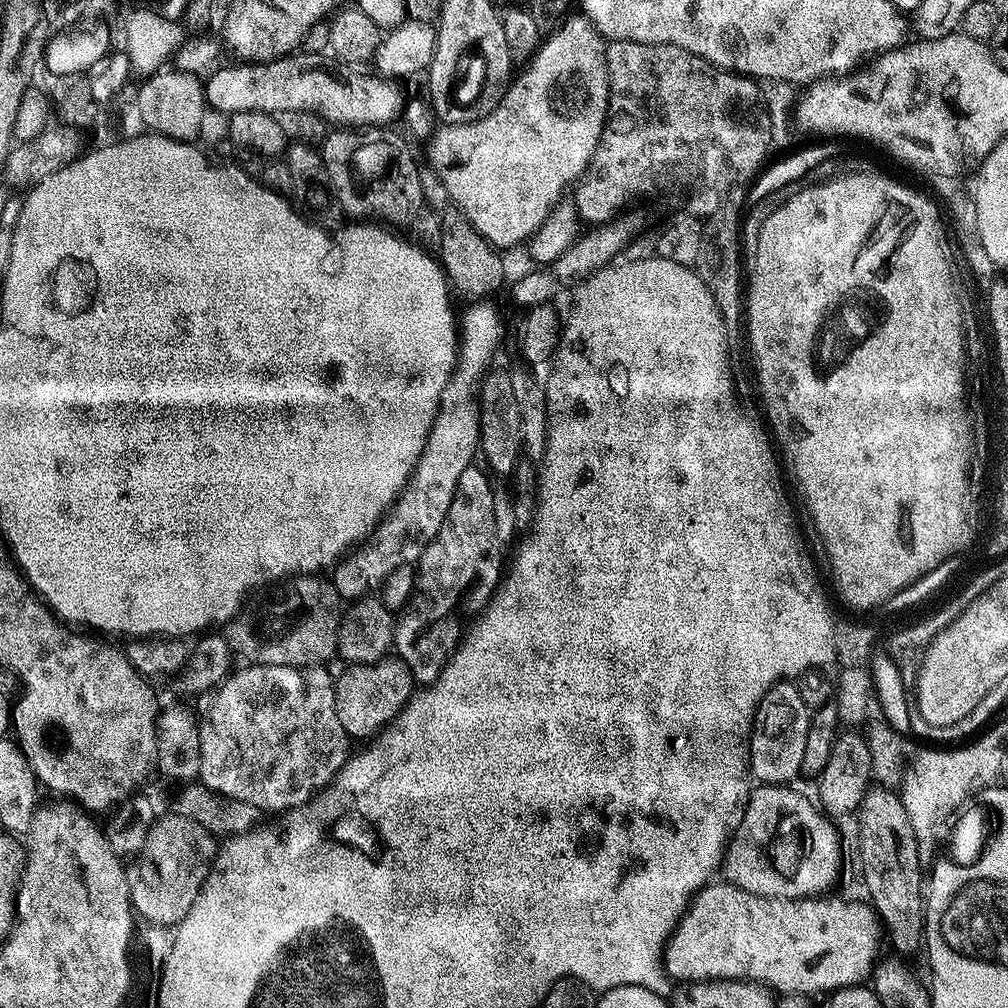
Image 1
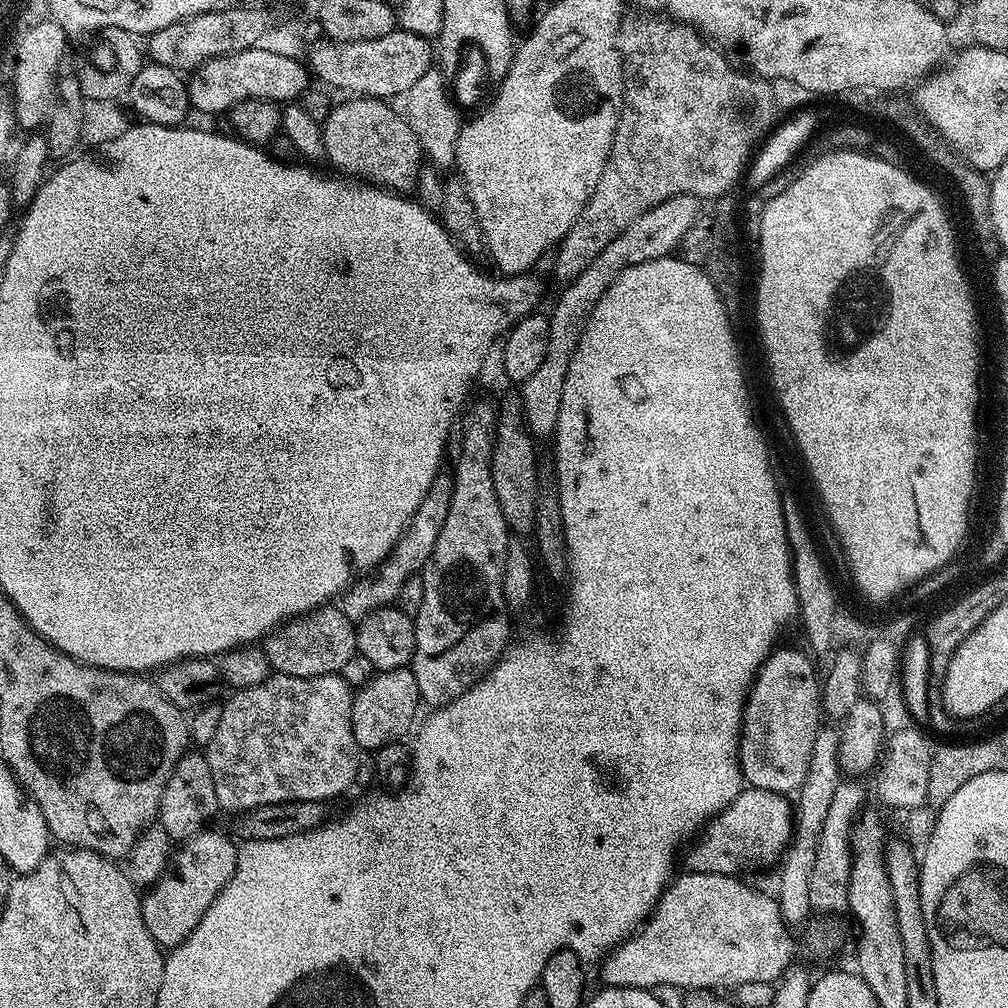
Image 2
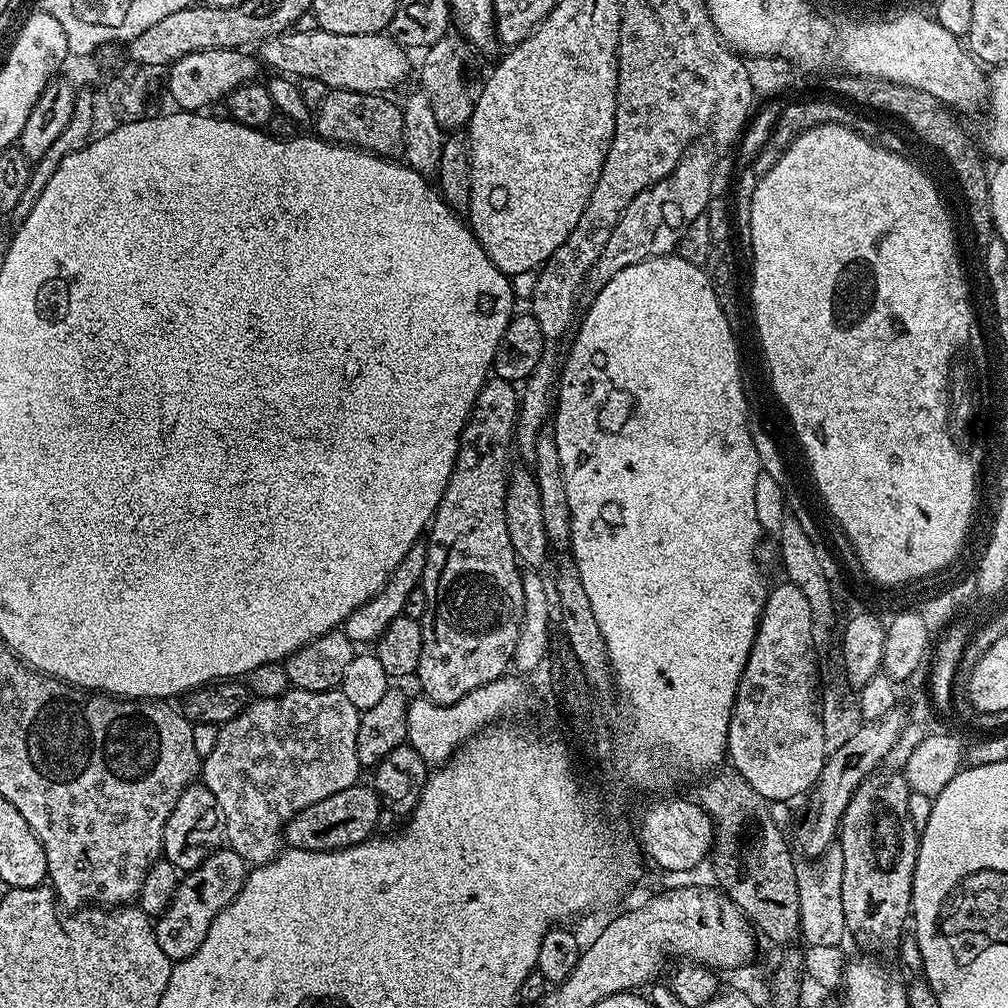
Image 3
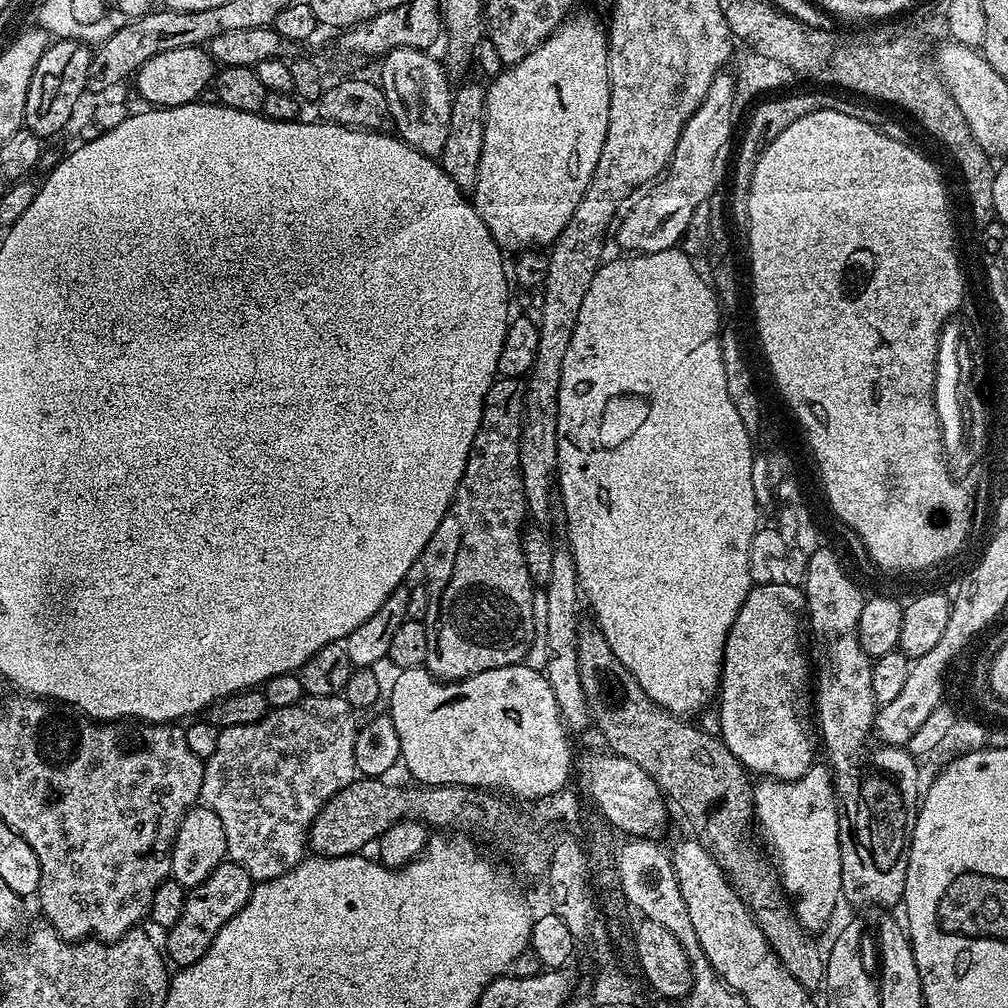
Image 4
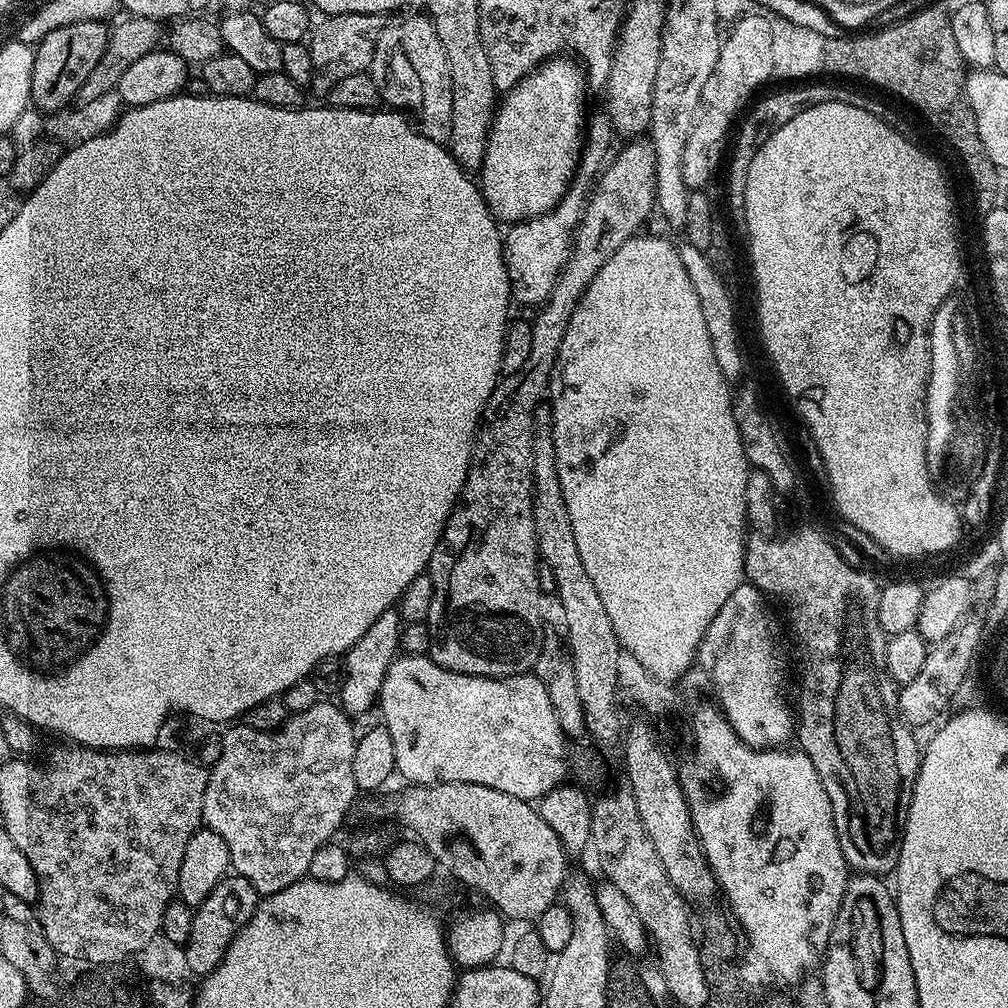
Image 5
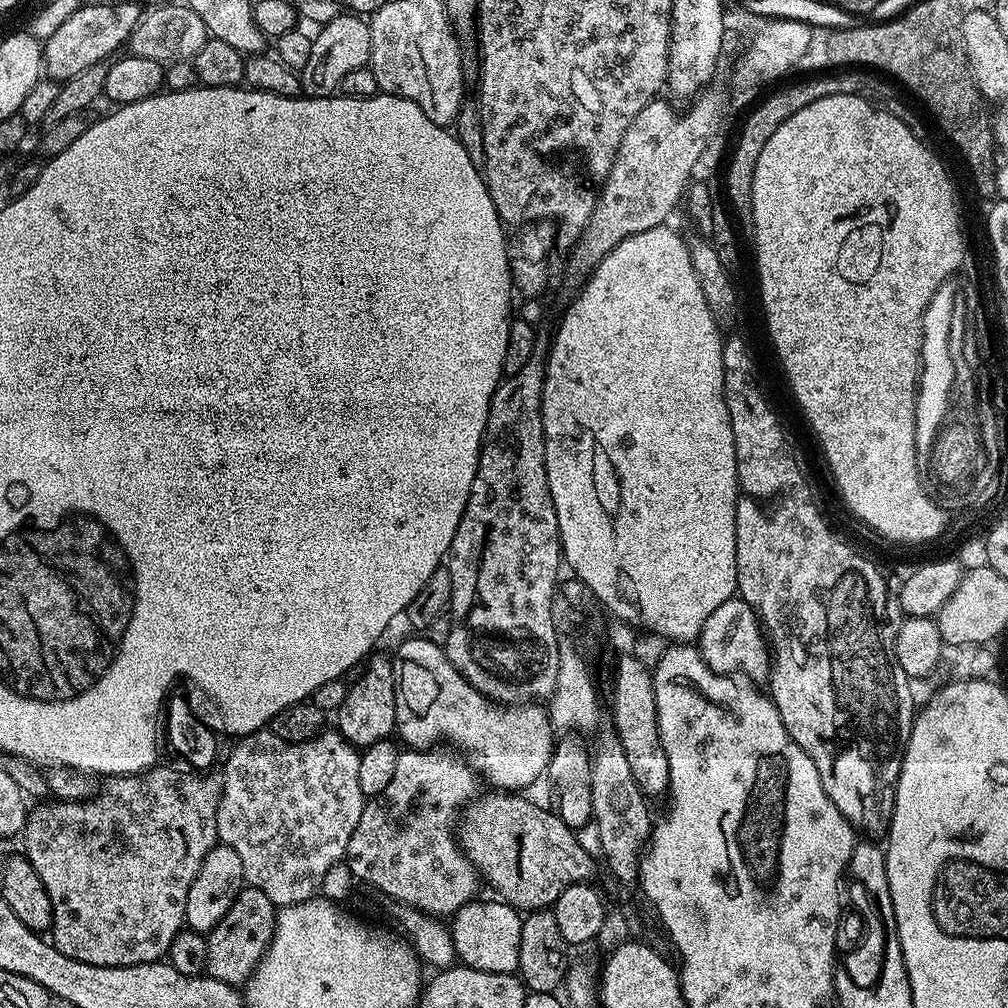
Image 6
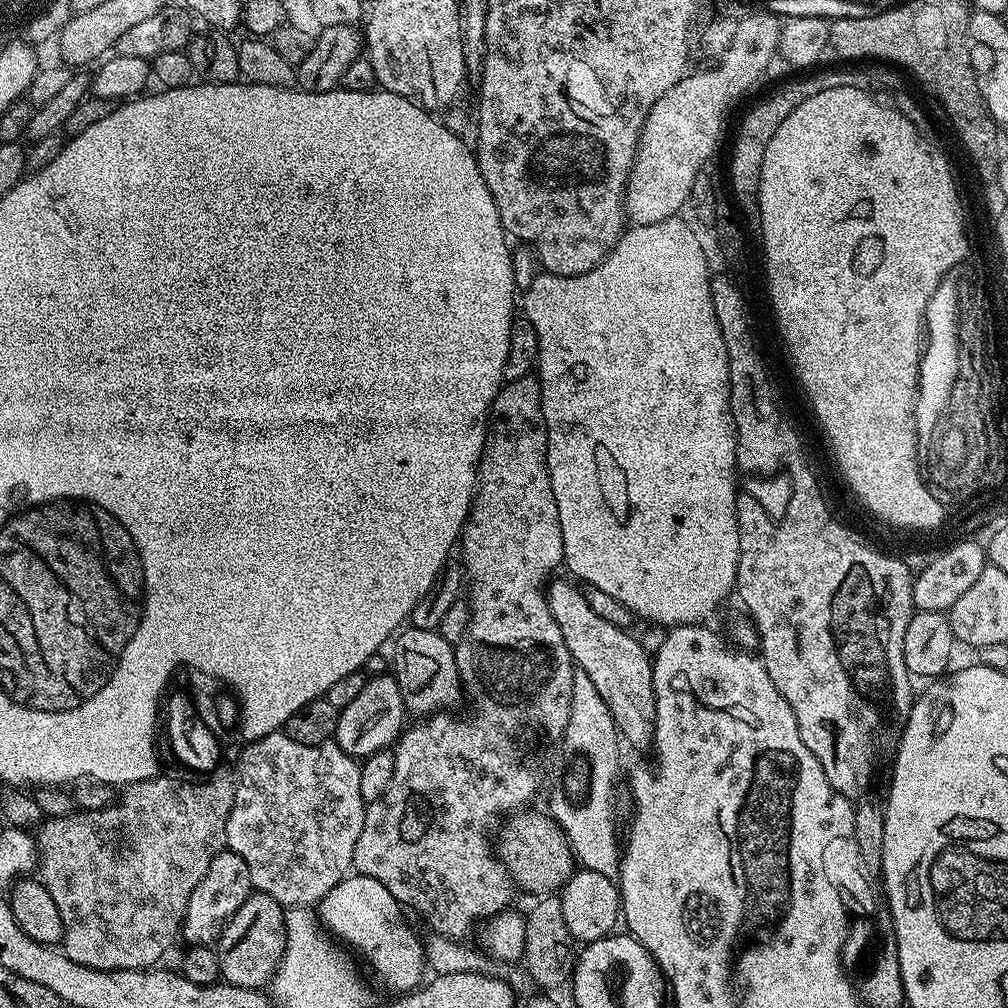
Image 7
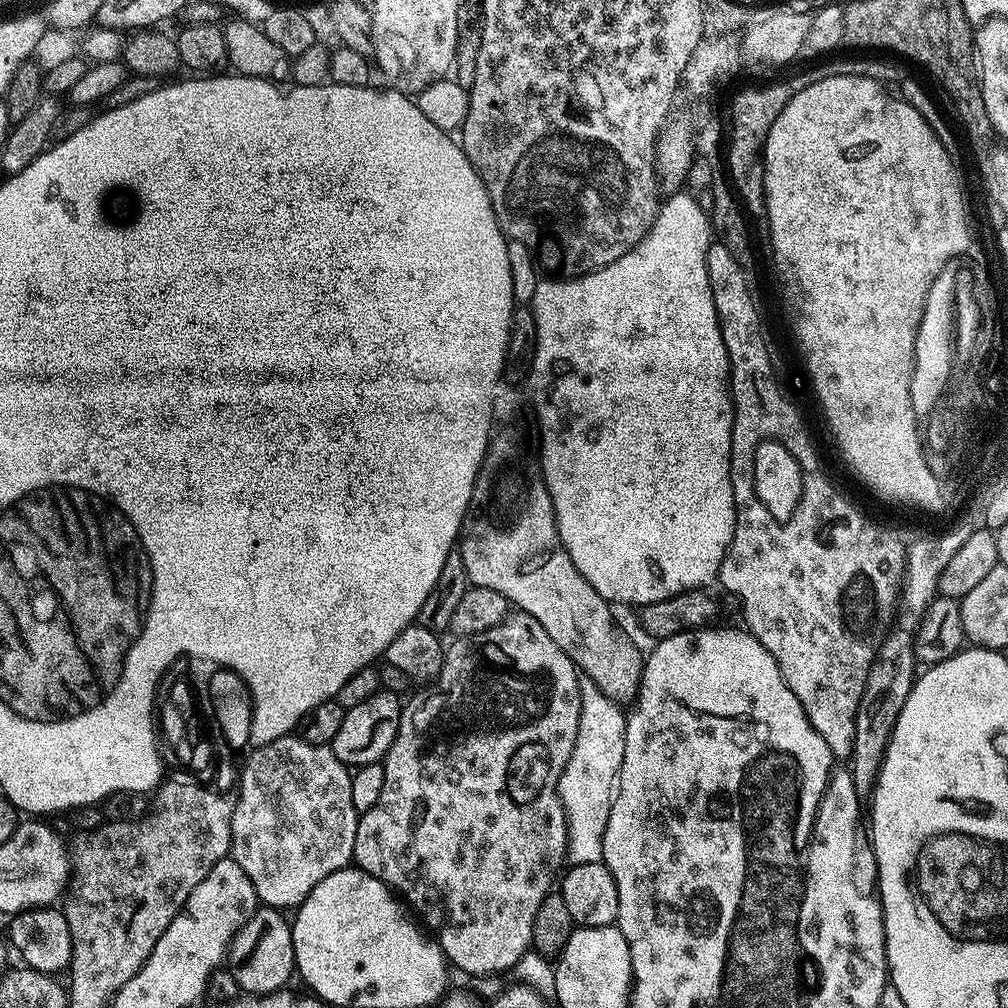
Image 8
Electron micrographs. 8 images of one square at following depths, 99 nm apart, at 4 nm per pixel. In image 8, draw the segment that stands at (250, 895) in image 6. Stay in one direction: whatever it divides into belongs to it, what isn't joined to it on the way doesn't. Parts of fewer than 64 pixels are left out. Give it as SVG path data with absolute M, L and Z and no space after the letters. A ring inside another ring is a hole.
M257 907L247 922L237 930L228 947L226 967L232 971L241 993L267 994L281 991L296 972L292 926L284 921L281 909Z

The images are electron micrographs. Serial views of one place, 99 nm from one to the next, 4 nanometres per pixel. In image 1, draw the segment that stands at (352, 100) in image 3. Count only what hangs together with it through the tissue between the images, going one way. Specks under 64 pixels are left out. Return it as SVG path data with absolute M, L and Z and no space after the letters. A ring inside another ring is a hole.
M336 126L322 141L320 157L328 175L328 188L348 212L408 212L417 202L423 201L420 174L412 148L395 132L392 126Z

